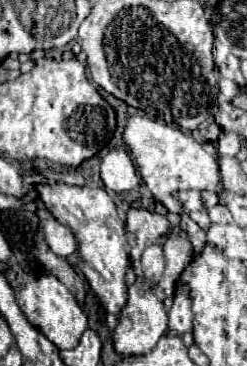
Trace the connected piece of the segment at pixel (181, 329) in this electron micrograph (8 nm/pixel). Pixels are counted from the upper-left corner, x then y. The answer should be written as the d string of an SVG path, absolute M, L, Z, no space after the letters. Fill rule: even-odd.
M186 286L178 288L178 294L174 296L174 304L168 310L168 334L182 336L184 332L192 330L192 302L186 294Z

